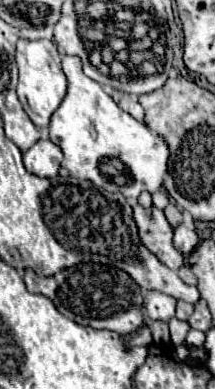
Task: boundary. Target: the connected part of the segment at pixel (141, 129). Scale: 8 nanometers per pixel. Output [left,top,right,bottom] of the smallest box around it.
[48,55,168,201]

